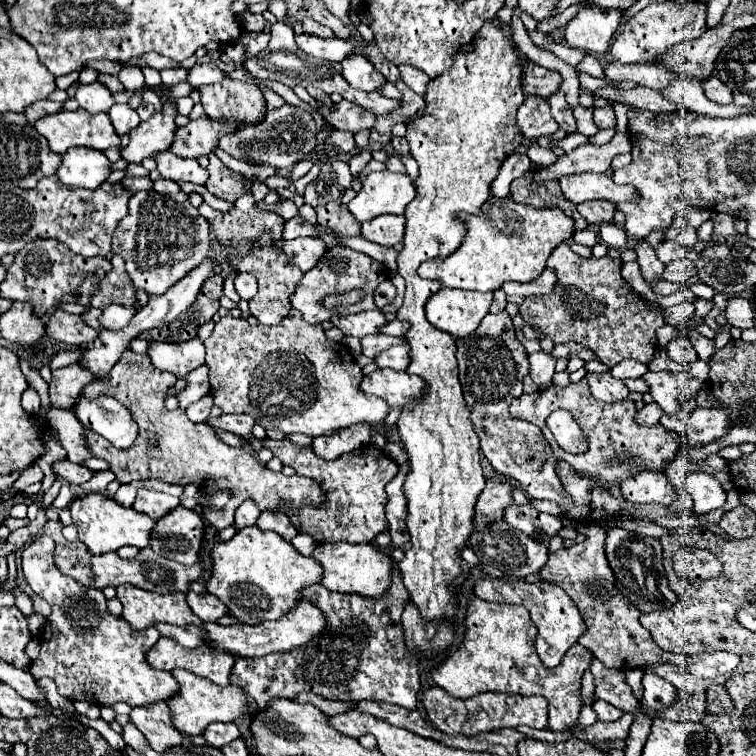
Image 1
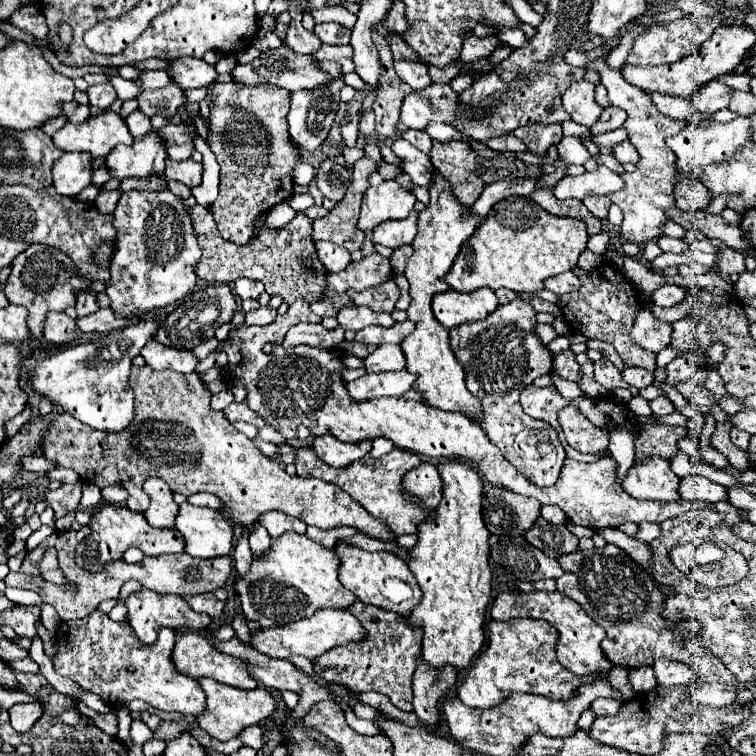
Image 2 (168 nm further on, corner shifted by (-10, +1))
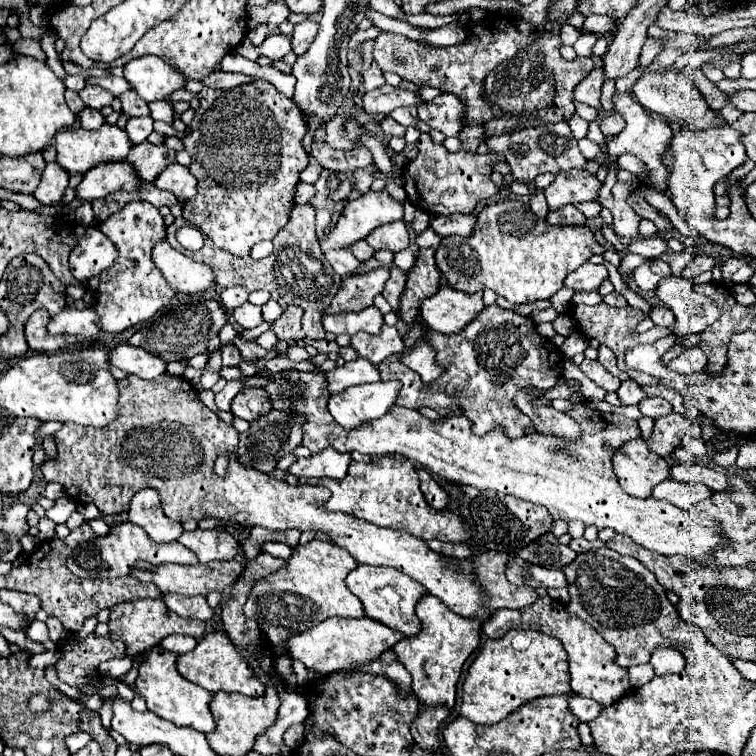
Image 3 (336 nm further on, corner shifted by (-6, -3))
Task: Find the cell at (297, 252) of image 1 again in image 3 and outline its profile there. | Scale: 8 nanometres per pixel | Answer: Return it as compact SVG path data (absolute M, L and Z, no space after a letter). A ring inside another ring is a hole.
M327 250L323 252L325 260L331 264L331 268L339 274L339 276L349 276L357 270L359 260L349 252L349 250Z

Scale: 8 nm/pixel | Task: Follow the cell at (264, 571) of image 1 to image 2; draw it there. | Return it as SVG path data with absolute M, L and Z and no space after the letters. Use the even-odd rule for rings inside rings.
M285 532L273 540L271 550L263 558L251 562L249 574L235 582L245 616L263 628L275 628L311 618L321 608L347 610L357 598L339 582L339 564L335 548L325 548L305 534Z

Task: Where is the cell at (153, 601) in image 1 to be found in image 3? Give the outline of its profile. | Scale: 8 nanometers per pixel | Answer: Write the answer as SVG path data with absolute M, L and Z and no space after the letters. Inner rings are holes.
M161 598L121 602L111 608L111 616L109 616L109 634L111 634L111 638L119 638L127 644L129 656L137 656L143 650L157 646L169 634L189 634L193 638L201 638L203 632L205 632L203 620L189 620L189 618L177 616L175 612L167 610L167 606Z

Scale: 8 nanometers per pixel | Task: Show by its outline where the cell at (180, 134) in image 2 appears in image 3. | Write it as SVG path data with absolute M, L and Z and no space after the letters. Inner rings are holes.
M145 140L131 148L127 162L135 164L141 180L153 182L169 166L169 162L175 162L175 152L169 150L165 144L151 144Z

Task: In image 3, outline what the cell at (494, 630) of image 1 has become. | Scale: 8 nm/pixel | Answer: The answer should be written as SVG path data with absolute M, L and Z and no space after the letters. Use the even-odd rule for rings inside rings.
M511 630L503 638L485 640L469 666L463 682L461 716L475 724L497 724L529 700L567 694L569 690L569 668L563 644L537 630Z

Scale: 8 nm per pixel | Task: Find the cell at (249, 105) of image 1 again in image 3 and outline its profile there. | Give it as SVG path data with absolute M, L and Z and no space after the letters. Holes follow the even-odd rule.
M257 80L255 84L243 84L243 88L231 90L203 88L197 98L201 106L195 110L195 118L187 126L183 144L193 158L189 170L199 184L197 196L187 200L183 206L183 218L195 228L203 230L215 242L215 246L235 256L249 256L257 242L273 238L287 222L287 216L293 208L299 174L309 164L301 144L307 126L303 124L303 116L299 116L295 102L267 80Z

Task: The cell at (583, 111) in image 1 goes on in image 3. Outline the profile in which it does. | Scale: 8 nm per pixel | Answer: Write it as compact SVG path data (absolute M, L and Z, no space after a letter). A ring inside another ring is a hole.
M595 68L595 70L589 72L589 76L585 76L585 80L581 80L575 86L573 96L575 96L577 102L601 110L601 104L599 104L601 86L603 86L603 68Z

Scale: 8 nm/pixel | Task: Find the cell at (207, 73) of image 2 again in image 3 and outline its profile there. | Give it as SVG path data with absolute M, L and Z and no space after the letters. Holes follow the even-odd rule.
M143 56L127 62L123 76L147 102L163 100L187 84L187 76L159 56Z

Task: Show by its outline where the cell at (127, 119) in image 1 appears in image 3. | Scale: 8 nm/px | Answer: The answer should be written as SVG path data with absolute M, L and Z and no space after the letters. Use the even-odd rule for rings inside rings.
M143 116L143 118L129 118L127 120L127 134L131 138L133 144L141 144L147 140L147 136L153 132L153 118L151 116Z

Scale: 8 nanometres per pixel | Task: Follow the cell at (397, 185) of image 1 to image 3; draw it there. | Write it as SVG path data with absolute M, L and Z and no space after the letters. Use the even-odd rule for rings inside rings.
M371 190L347 204L331 236L323 236L321 248L347 248L349 244L363 240L375 228L401 220L403 204L393 200L387 190Z

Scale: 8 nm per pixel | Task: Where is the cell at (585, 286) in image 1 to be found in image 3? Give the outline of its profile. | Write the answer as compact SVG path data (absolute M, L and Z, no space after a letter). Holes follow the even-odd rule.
M601 302L601 304L597 304L597 306L571 304L569 314L571 314L571 318L577 322L577 328L579 328L587 338L593 338L593 340L597 340L599 344L605 344L605 346L609 346L609 348L615 352L615 356L617 356L617 360L619 360L619 368L621 368L623 372L627 372L631 380L639 382L641 386L645 386L645 384L657 384L657 382L659 382L655 376L649 376L649 374L639 372L639 370L631 370L631 368L625 364L625 350L627 350L629 346L635 346L635 344L653 343L669 335L671 333L670 329L658 326L658 330L653 328L644 333L636 333L635 328L637 328L637 322L641 322L641 320L645 318L643 312L637 310L637 308L615 308L615 306L607 306L605 302Z

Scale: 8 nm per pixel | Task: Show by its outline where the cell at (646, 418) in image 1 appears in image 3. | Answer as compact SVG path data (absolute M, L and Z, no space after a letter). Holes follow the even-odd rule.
M645 398L639 402L639 410L643 412L643 416L649 416L655 420L655 418L671 414L671 404L663 398Z

